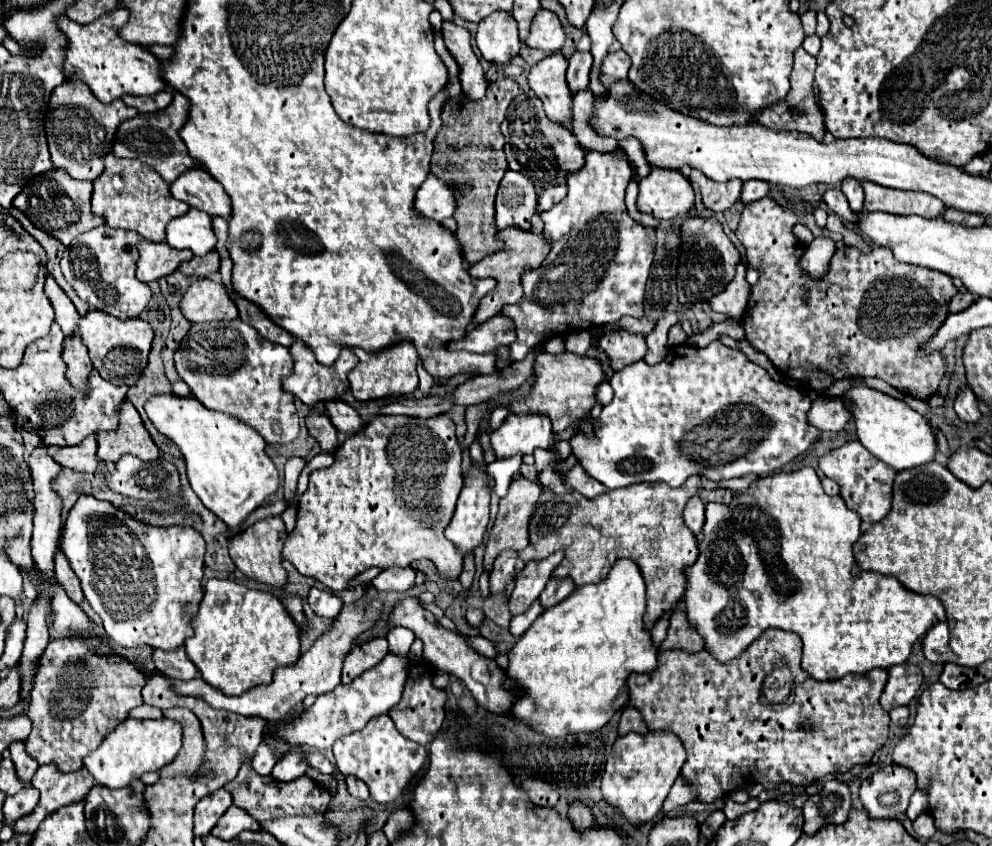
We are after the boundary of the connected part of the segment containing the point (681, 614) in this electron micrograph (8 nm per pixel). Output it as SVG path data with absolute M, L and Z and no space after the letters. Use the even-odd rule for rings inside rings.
M674 610L670 616L670 626L668 626L668 636L662 642L660 650L688 650L688 652L698 652L702 650L702 638L692 632L690 624L686 622L686 612L684 610Z

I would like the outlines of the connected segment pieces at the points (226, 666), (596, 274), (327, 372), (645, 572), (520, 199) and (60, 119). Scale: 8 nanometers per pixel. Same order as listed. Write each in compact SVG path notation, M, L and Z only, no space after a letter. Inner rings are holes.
M212 578L206 582L204 598L198 604L198 612L190 618L190 626L194 630L194 636L188 638L184 644L188 658L196 664L196 668L200 670L200 676L206 682L220 688L226 696L240 696L246 690L250 690L252 686L270 684L274 668L296 664L296 660L300 656L298 626L288 616L282 602L276 600L276 596L272 596L272 592L246 588L232 580Z
M622 148L606 154L586 150L584 168L580 168L580 172L572 172L572 176L566 176L568 186L566 200L558 202L556 206L540 214L544 222L544 232L552 240L552 250L538 270L526 272L522 276L524 288L522 300L518 304L508 304L502 308L502 314L514 320L518 334L518 340L510 346L512 360L522 360L526 356L526 350L532 348L530 344L532 338L536 338L536 342L544 342L554 334L568 332L568 326L570 328L586 328L590 324L602 326L618 322L626 314L642 318L644 290L656 246L656 230L646 228L628 216L624 194L630 178L632 170Z
M294 340L290 350L294 356L294 374L284 380L284 390L292 392L306 406L344 396L348 386L338 380L334 368L322 366L318 362L302 340Z
M690 476L680 488L670 488L666 484L632 484L628 488L616 488L602 496L596 496L594 500L580 496L580 492L566 492L564 496L554 496L554 500L544 502L534 508L534 514L530 518L530 544L538 544L542 538L556 534L556 542L562 544L560 550L564 550L562 564L552 572L552 578L570 578L574 586L594 584L602 582L608 572L612 570L614 562L622 558L630 558L640 566L640 572L646 582L646 614L644 614L644 626L650 630L660 616L670 612L684 594L684 574L682 570L686 566L692 566L698 558L696 548L696 536L688 530L688 526L682 520L684 504L690 496L696 494L696 486L700 482L700 476Z
M508 170L500 182L496 196L496 226L510 228L520 226L530 230L530 220L540 212L538 194L534 184L516 170Z
M66 80L52 92L44 120L54 168L64 168L74 180L94 182L104 172L104 158L110 154L108 148L114 142L120 124L134 116L138 116L136 108L128 108L122 100L102 104L84 82Z

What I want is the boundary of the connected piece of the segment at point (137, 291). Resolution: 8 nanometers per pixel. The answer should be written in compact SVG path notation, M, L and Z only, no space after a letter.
M102 224L102 226L76 236L72 240L72 244L66 248L66 252L62 256L64 278L72 284L72 288L76 290L76 294L84 302L88 302L94 310L102 310L102 312L106 312L110 316L116 316L116 318L138 316L146 308L146 304L150 302L150 288L148 288L148 284L136 280L136 276L134 276L134 272L136 272L136 260L138 260L138 248L136 248L138 234L132 232L132 230L108 228L106 224Z

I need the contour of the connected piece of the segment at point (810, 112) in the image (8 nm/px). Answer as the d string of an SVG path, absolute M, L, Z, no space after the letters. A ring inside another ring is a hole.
M798 48L794 54L794 68L790 74L790 84L792 90L786 96L786 102L776 102L768 108L764 108L764 112L760 112L756 116L758 124L768 126L772 130L798 130L798 132L806 132L810 134L814 140L824 138L824 120L822 120L822 112L816 104L816 96L814 96L814 70L816 70L816 58L810 56L804 48Z

